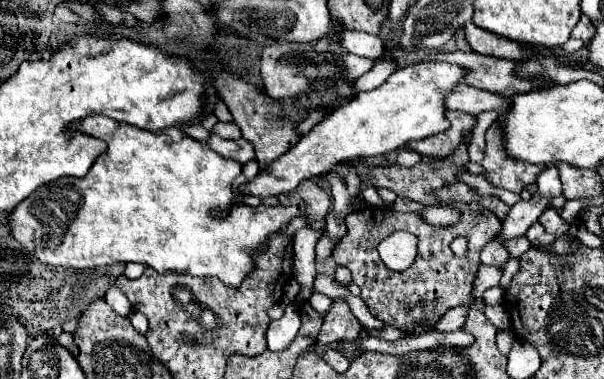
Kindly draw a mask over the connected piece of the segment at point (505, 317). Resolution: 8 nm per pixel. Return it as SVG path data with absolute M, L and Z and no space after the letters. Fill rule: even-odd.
M485 304L485 316L497 328L509 328L511 326L511 316L509 316L509 312L503 306L489 306L489 304Z

